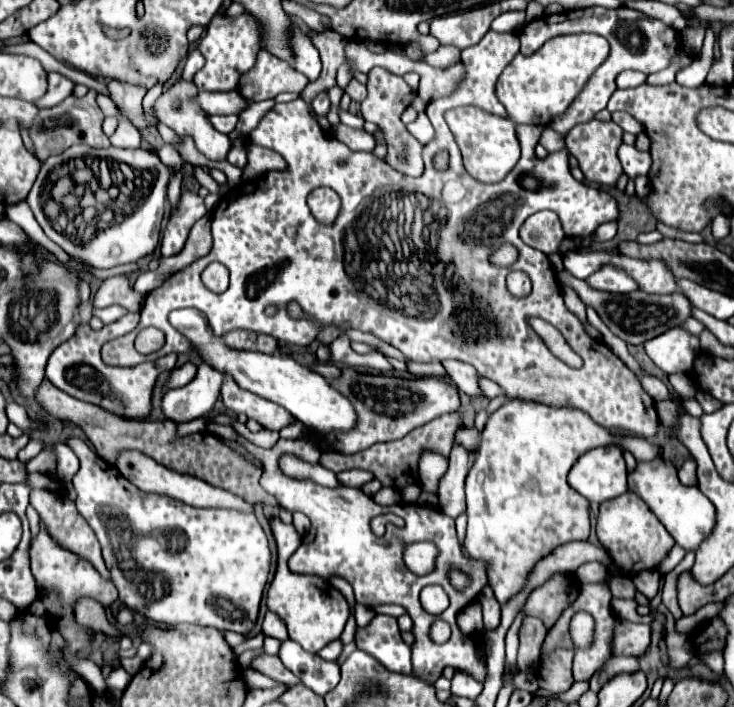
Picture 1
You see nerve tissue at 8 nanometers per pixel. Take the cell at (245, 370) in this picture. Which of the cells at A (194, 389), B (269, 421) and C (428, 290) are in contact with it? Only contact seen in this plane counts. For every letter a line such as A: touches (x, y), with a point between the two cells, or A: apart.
A: touches (214, 368)
B: touches (261, 396)
C: touches (184, 334)

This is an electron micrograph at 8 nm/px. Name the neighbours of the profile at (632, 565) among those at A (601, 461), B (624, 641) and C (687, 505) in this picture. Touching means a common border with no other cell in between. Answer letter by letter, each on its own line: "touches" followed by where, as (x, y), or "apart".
A: touches (614, 499)
B: apart
C: touches (654, 514)

